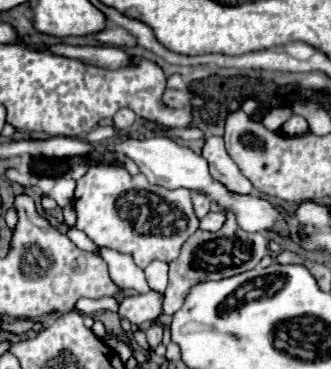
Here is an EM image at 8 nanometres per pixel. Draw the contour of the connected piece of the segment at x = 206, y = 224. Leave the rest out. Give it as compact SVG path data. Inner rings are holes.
M210 212L210 214L206 214L206 216L200 220L200 228L202 228L202 230L208 230L208 232L216 232L216 230L222 228L224 220L226 220L226 214L224 214L224 212L216 212L216 214Z

